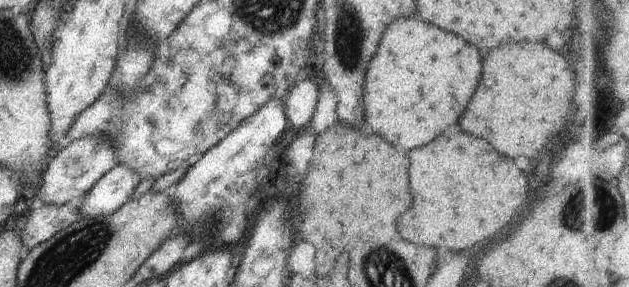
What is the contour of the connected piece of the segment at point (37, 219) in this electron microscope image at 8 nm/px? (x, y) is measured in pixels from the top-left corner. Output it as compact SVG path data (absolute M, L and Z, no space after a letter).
M70 204L62 205L29 205L28 222L18 231L23 245L33 249L37 245L50 240L70 224L80 218L80 208L73 208Z

